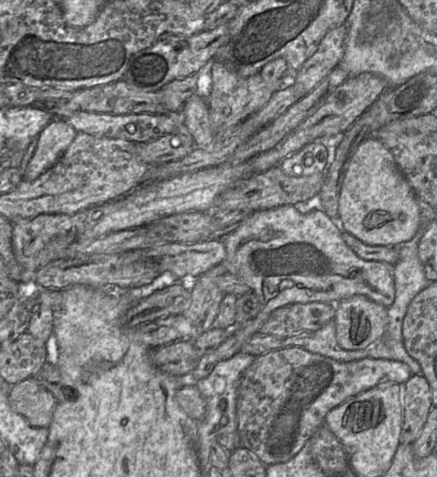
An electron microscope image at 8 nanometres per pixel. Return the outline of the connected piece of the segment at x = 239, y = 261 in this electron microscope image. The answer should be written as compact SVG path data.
M282 205L251 211L239 227L220 238L226 247L226 258L222 264L249 285L259 298L260 309L253 319L243 325L236 325L224 342L199 359L192 371L194 377L197 380L206 378L218 362L238 353L243 344L259 331L269 314L279 307L314 301L336 304L354 295L364 295L388 308L395 299L393 266L382 261L360 258L342 239L343 231L337 219L330 218L323 209L301 213L294 205Z

